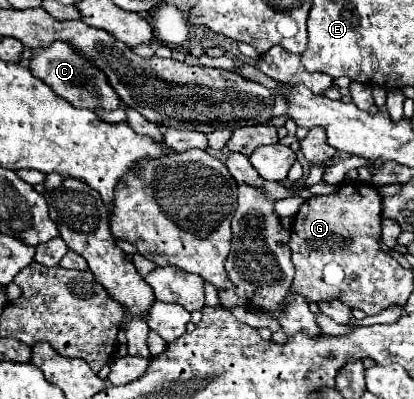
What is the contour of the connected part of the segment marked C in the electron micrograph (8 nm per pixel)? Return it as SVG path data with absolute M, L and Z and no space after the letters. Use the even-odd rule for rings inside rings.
M57 42L57 44L51 44L49 48L37 48L29 70L33 76L43 80L57 96L63 96L75 108L93 110L95 106L101 106L105 110L115 110L121 104L119 96L115 96L115 90L107 84L107 78L103 76L103 72L99 72L99 68L95 68L87 58L79 56L69 44Z

